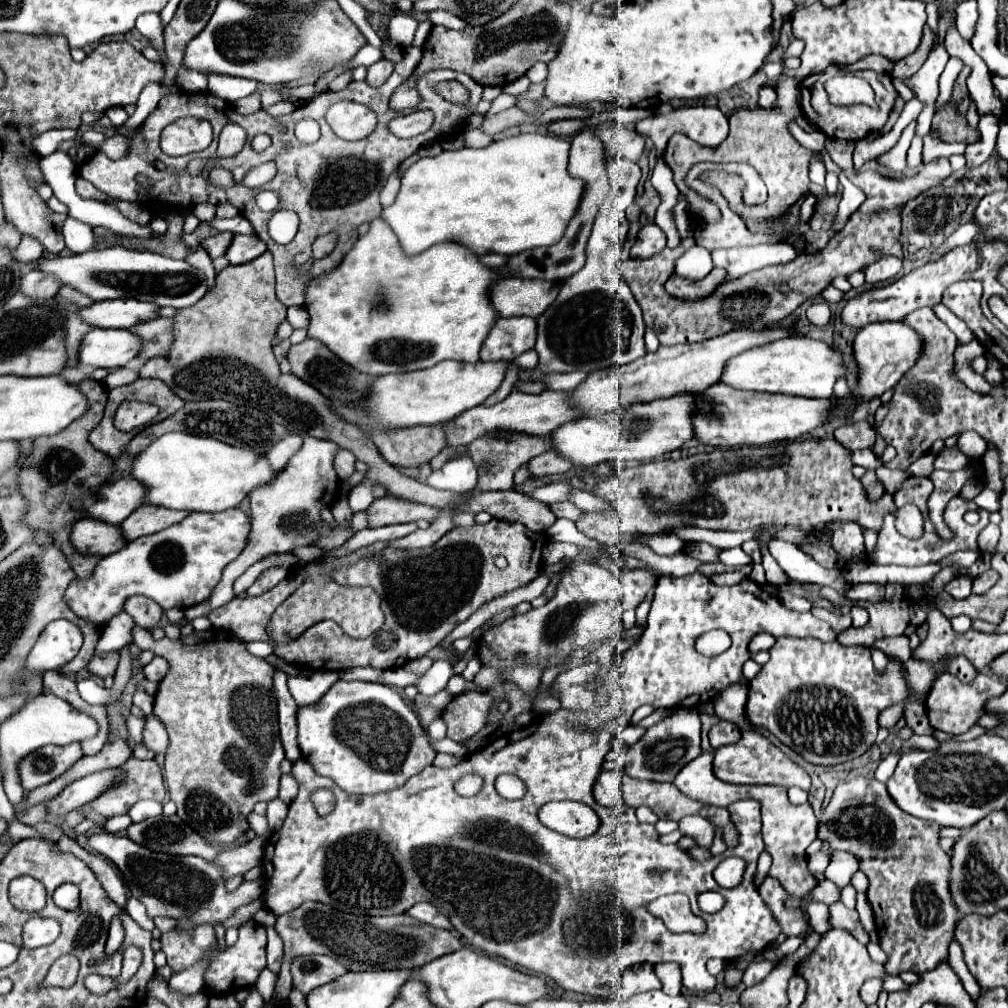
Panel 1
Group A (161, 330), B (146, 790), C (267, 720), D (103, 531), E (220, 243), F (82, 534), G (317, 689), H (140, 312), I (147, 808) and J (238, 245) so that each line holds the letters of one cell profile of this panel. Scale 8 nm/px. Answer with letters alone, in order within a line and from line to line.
A
B
C
D F
E
G
H
I
J

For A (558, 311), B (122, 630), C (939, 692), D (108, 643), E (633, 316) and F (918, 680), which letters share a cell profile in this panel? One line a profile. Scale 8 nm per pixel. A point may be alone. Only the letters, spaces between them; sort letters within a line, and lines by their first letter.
A E
B D
C
F

